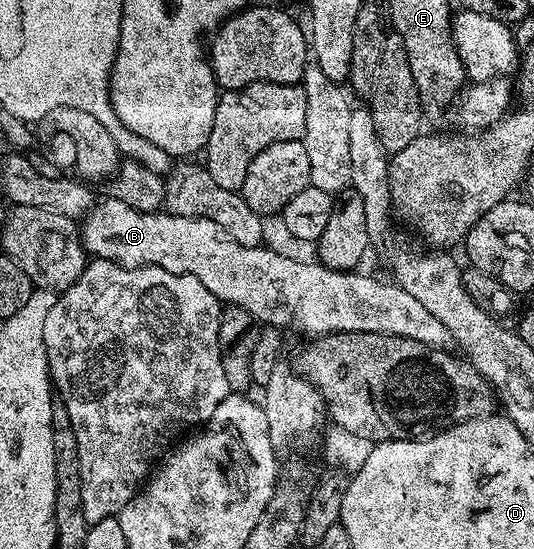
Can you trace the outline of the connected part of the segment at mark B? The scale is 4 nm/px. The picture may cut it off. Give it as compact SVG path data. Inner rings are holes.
M114 198L100 199L81 220L83 246L92 257L112 260L123 268L160 268L173 274L185 274L197 278L205 290L209 290L224 305L244 308L255 316L260 325L287 330L292 324L303 332L326 334L328 332L376 332L390 336L413 338L425 342L431 348L446 349L452 343L451 332L436 315L431 314L413 294L401 290L401 286L375 276L358 276L358 271L338 272L318 262L306 264L294 260L283 252L274 252L268 246L250 248L231 240L221 226L212 220L198 220L196 216L173 216L166 210L142 212L133 210L125 202Z

